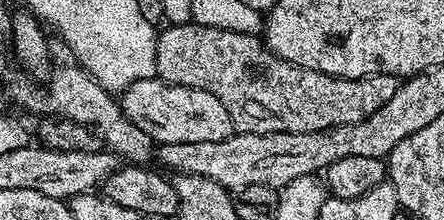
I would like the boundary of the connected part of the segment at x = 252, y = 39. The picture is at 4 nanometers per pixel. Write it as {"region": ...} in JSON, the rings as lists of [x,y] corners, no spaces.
{"region":[[[193,21],[178,23],[157,36],[154,45],[154,71],[157,78],[171,85],[195,87],[220,97],[220,105],[228,109],[235,128],[257,135],[268,133],[316,133],[320,129],[332,129],[340,125],[352,125],[372,117],[384,101],[396,93],[400,79],[397,75],[369,75],[359,79],[338,79],[300,65],[292,65],[276,57],[258,35],[232,33],[228,29],[212,29]]]}

